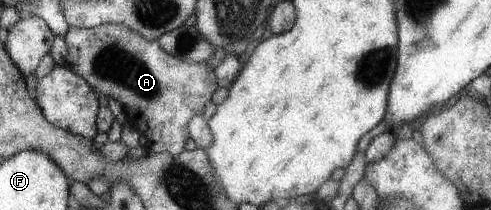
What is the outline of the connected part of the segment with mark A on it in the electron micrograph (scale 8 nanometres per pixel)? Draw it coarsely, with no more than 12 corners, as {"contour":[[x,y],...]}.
{"contour":[[124,23],[72,27],[66,66],[178,155],[219,87]]}

